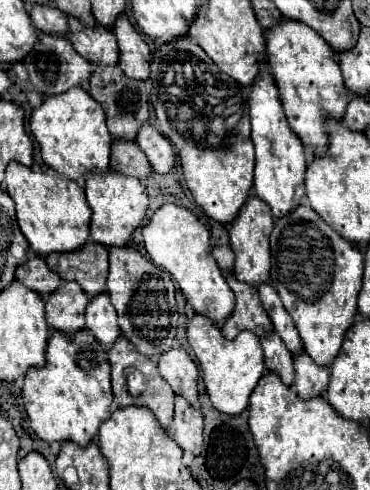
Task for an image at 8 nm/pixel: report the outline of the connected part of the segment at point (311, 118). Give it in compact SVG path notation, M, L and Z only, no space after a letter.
M283 19L279 27L267 29L265 39L271 75L291 131L301 139L311 155L325 155L329 147L329 131L325 123L329 119L343 121L343 111L351 99L349 89L345 89L341 69L335 63L335 51L331 51L317 31L289 19Z

